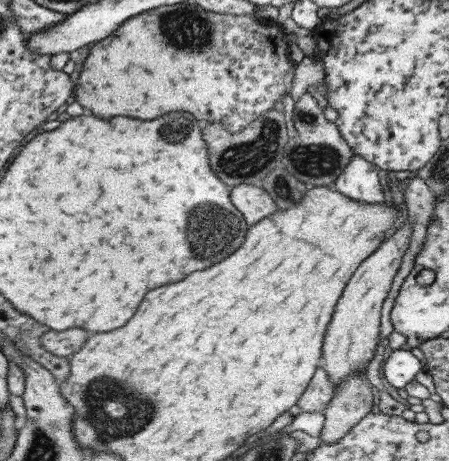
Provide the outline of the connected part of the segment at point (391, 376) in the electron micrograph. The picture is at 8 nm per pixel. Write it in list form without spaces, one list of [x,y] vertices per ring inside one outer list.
[[[396,349],[384,364],[384,378],[394,388],[404,388],[416,378],[416,374],[423,370],[422,361],[412,355],[411,351]]]

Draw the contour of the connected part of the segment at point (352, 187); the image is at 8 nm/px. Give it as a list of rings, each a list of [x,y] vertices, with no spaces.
[[[354,154],[333,186],[349,199],[381,205],[386,202],[382,174],[371,162]]]

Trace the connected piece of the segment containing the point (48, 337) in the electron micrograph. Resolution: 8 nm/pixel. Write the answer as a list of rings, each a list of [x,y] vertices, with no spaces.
[[[74,328],[62,332],[50,330],[42,335],[41,343],[52,354],[68,358],[78,352],[90,336],[91,334],[86,332],[86,330],[82,330],[82,328]]]

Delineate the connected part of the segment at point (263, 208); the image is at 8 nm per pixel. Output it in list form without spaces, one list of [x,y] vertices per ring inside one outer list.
[[[239,184],[230,189],[233,205],[243,214],[250,226],[278,209],[277,204],[262,186]]]

